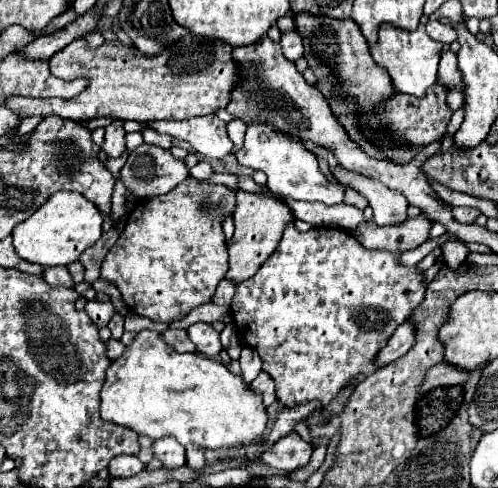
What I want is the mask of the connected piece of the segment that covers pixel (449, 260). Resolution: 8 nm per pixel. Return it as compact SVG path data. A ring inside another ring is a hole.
M447 241L443 245L443 255L445 255L445 263L451 271L459 269L465 261L467 261L467 255L469 255L469 249L459 243L459 241Z

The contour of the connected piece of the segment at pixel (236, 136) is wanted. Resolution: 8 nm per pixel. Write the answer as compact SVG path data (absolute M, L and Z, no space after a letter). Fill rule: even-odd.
M235 119L235 121L231 121L231 123L227 125L227 129L229 129L229 139L233 141L233 153L237 153L237 151L243 147L243 137L245 137L247 125L245 125L243 121Z

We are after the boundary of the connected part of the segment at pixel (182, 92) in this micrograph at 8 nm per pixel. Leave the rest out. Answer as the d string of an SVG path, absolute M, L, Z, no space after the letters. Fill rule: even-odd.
M187 33L179 41L167 45L157 55L143 55L133 45L125 45L117 39L105 41L97 49L93 49L85 39L75 39L71 45L67 45L67 49L55 53L49 65L51 73L59 79L89 79L89 87L79 97L71 101L11 97L7 105L25 117L57 115L73 121L109 115L123 121L157 121L213 115L229 105L231 91L239 83L239 65L231 57L231 51L233 47L223 41L197 37L193 33Z

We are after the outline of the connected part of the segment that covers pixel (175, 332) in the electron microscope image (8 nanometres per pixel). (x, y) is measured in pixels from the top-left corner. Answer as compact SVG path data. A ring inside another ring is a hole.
M167 329L167 331L163 333L163 337L165 337L165 341L167 341L169 345L173 345L177 351L197 351L195 345L191 343L191 339L187 337L187 333L185 333L183 329Z

